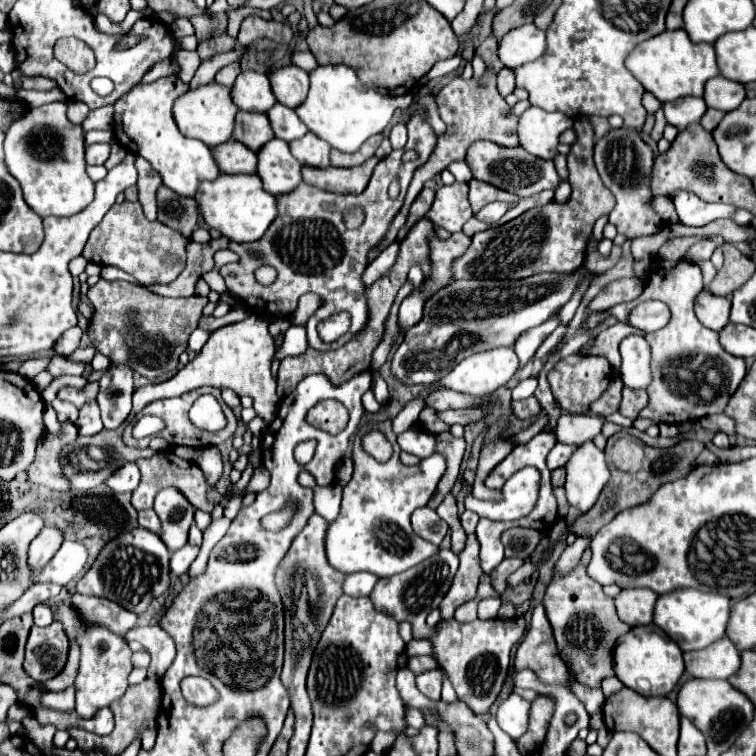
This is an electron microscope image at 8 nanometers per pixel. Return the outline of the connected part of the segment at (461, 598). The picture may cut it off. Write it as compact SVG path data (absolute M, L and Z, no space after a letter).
M468 535L466 547L460 553L460 569L454 577L450 591L446 593L446 597L440 603L442 619L454 617L456 607L460 607L462 603L476 597L480 575L482 575L482 569L480 569L480 561L478 561L478 540L476 535Z

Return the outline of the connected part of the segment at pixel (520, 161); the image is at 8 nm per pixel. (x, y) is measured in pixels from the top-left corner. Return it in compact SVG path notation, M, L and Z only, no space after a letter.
M474 141L470 145L468 153L466 153L466 161L468 161L468 167L472 169L474 179L490 183L490 185L494 185L498 189L516 193L520 197L532 197L532 195L536 195L540 191L556 189L560 185L560 181L562 181L558 177L556 169L554 169L554 163L544 161L540 157L532 157L522 147L508 149L508 147L500 147L500 145L492 143L492 141Z

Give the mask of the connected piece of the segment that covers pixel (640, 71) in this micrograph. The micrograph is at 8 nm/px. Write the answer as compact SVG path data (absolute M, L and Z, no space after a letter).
M684 29L664 31L652 39L644 41L628 55L626 67L644 85L644 89L650 91L662 103L676 101L686 95L702 97L706 81L720 75L714 47L692 43Z

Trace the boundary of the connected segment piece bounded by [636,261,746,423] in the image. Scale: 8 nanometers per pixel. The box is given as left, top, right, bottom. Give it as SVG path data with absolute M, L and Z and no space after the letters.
M664 263L652 267L650 279L644 287L644 293L636 301L660 299L670 311L670 323L650 333L646 339L652 347L652 373L654 381L648 387L648 405L640 411L640 417L654 421L680 423L680 419L702 419L710 413L722 413L730 395L736 391L746 373L746 363L742 357L728 355L718 341L718 333L706 329L694 313L696 297L702 291L702 275L698 265L680 265Z

